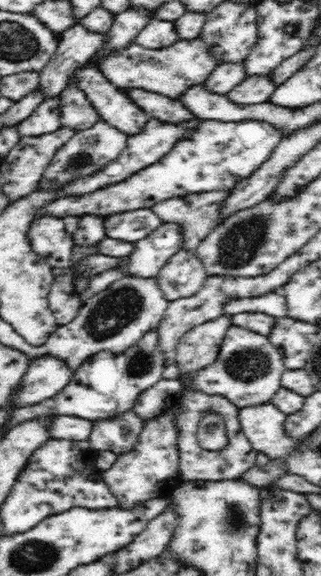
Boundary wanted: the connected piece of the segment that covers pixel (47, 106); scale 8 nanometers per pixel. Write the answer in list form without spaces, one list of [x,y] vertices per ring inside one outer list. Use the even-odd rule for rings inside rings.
[[[61,96],[45,99],[32,114],[19,122],[19,136],[42,136],[60,129]]]

